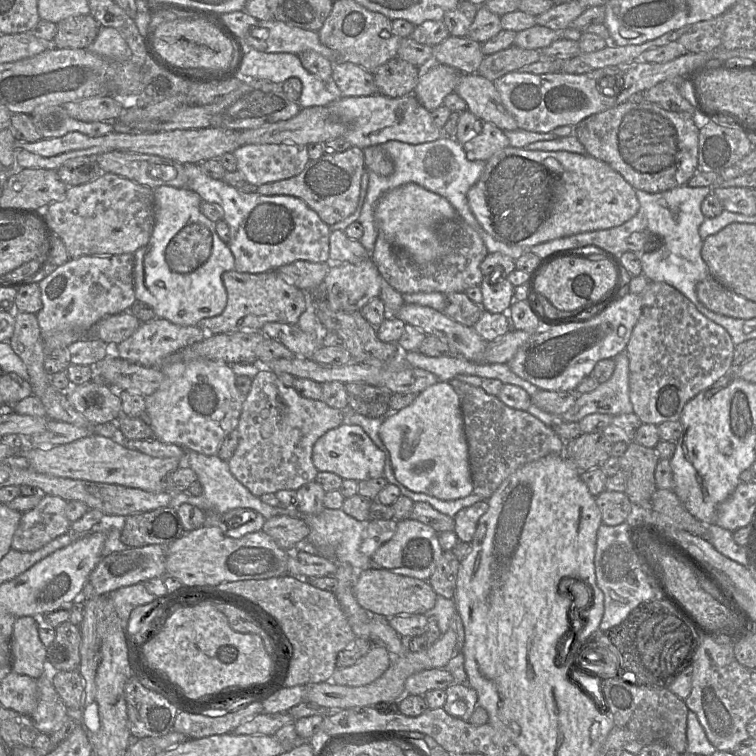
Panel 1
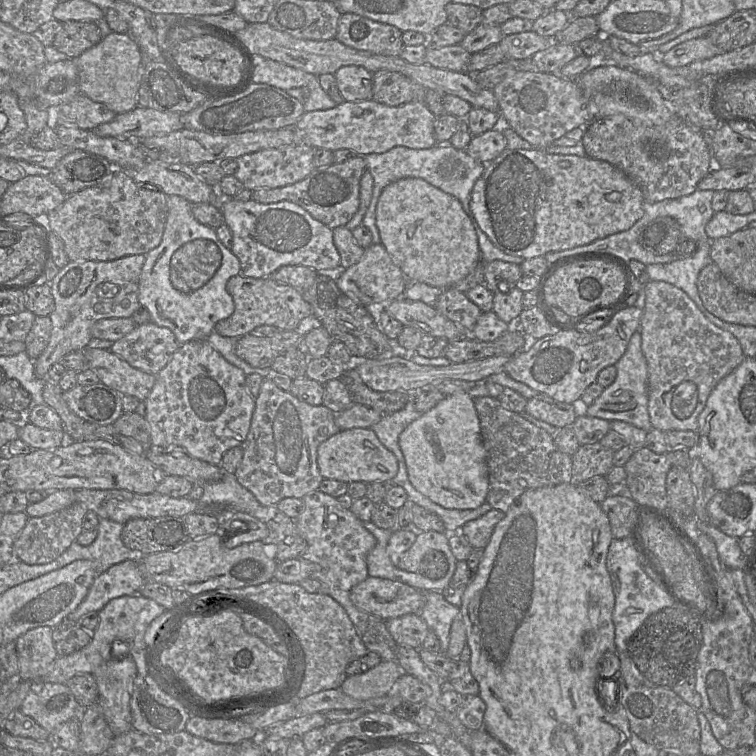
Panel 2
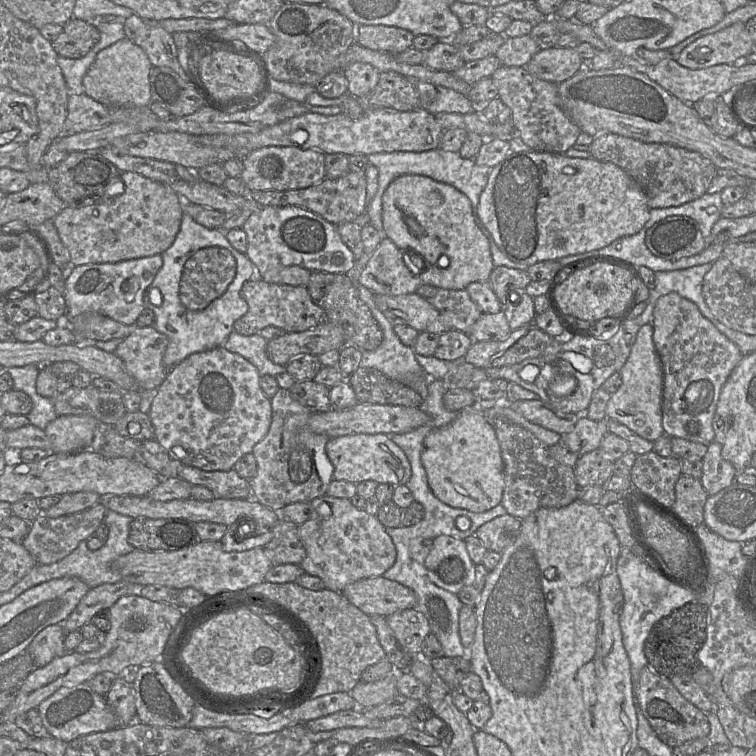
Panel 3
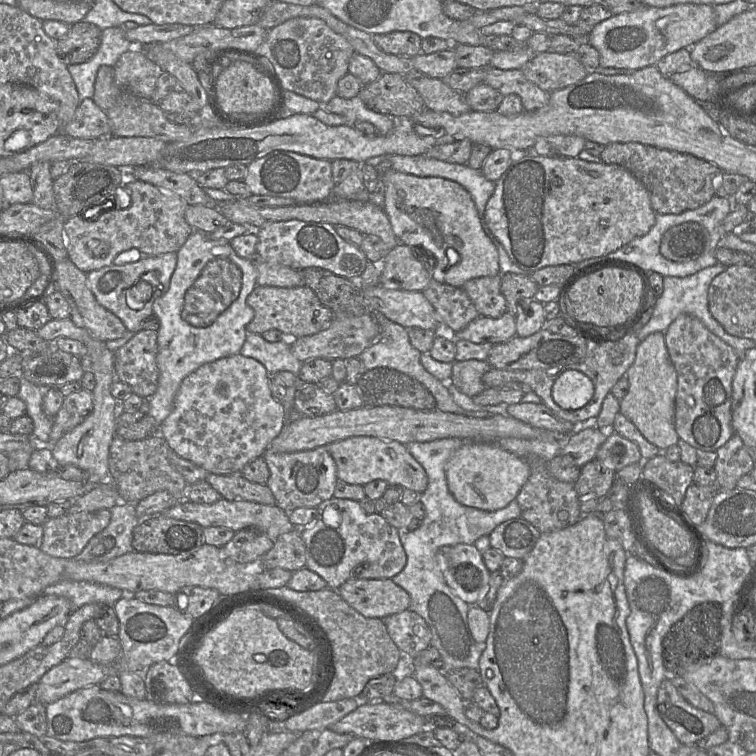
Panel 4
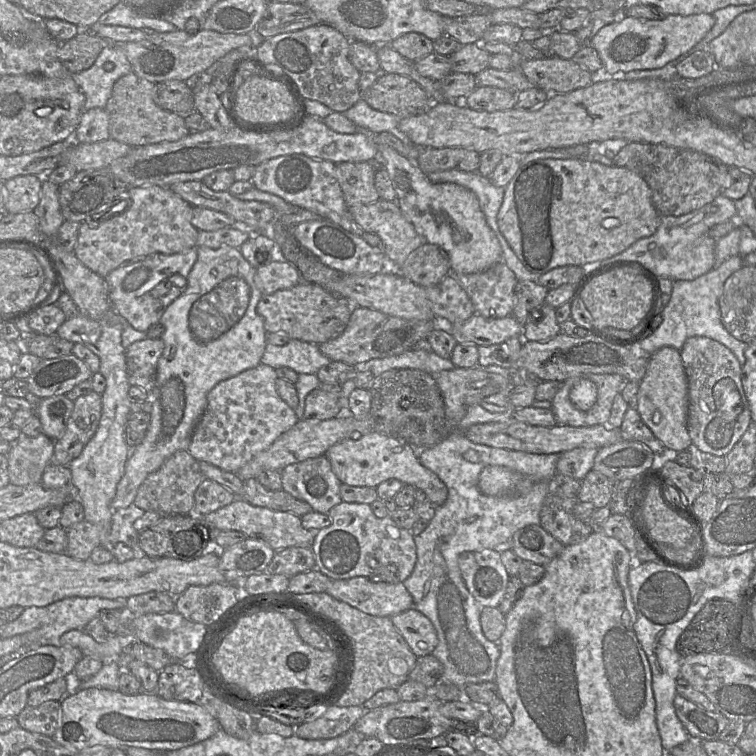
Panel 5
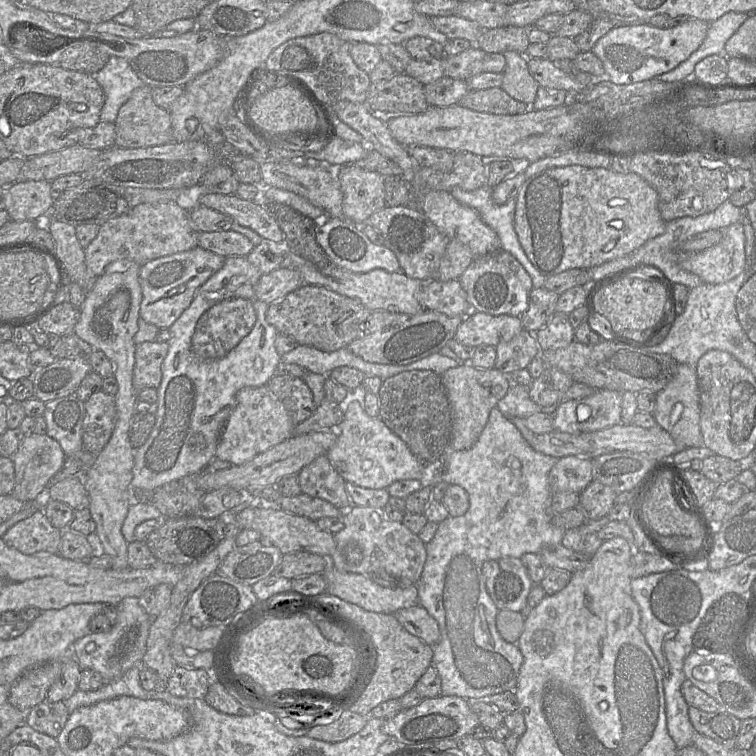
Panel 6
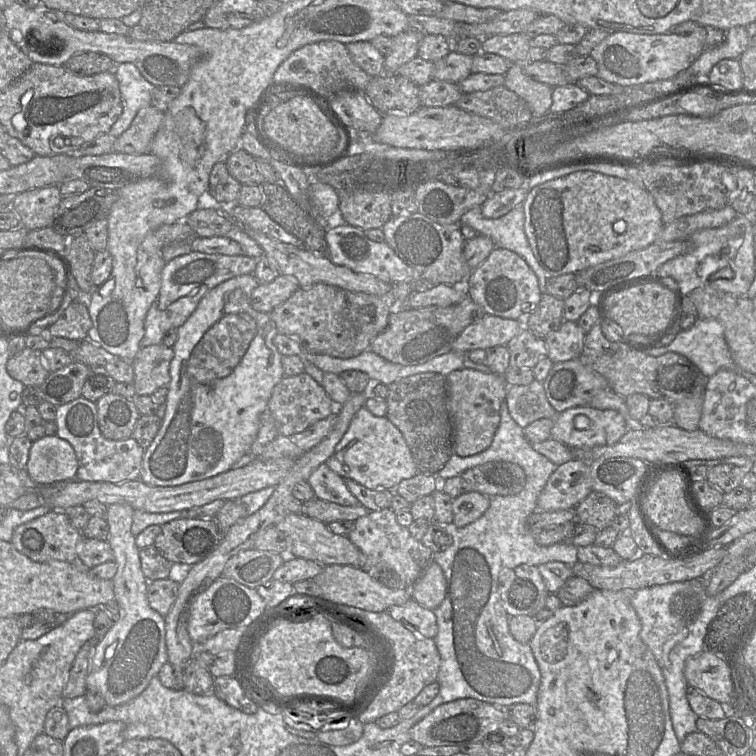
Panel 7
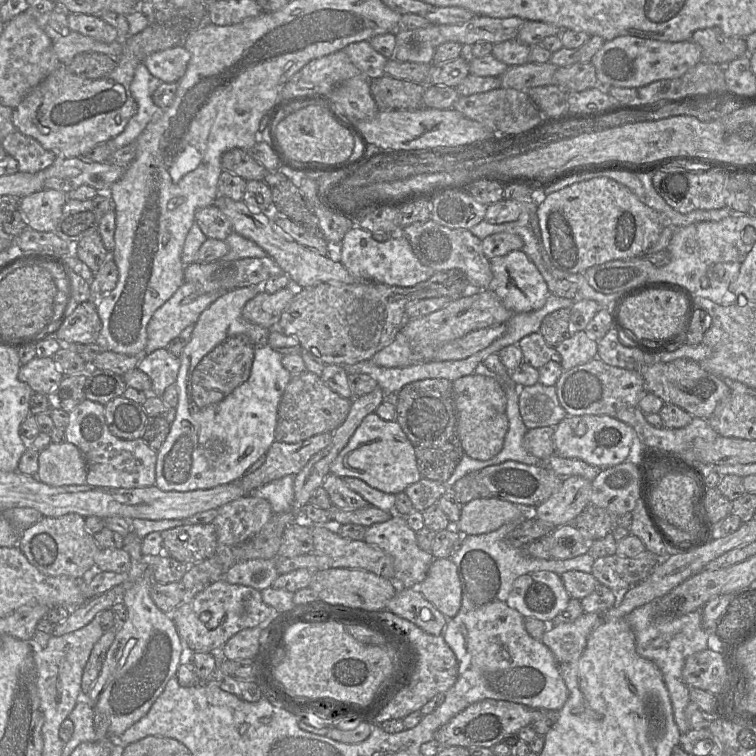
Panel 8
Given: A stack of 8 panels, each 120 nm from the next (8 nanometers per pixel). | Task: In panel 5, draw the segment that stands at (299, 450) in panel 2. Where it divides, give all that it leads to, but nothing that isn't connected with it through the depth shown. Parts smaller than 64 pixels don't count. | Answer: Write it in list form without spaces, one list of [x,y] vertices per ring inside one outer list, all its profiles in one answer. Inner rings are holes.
[[[326,455],[290,464],[281,470],[281,477],[282,490],[309,503],[315,512],[328,513],[332,507],[343,501],[340,495],[342,482],[333,472]]]

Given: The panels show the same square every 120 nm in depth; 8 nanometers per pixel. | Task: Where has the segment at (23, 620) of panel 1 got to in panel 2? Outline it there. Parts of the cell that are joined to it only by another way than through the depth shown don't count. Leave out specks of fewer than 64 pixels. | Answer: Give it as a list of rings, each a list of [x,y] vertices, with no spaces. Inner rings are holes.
[[[48,626],[37,627],[12,642],[17,650],[21,680],[41,678],[58,658],[53,630]]]

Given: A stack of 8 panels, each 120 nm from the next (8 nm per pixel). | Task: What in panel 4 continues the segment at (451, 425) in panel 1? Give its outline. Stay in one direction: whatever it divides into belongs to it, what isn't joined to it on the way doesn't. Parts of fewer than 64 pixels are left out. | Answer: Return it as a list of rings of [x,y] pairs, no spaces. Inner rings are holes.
[[[496,442],[464,444],[450,457],[445,471],[449,491],[460,504],[488,512],[500,510],[515,500],[530,474],[529,465],[525,459],[504,450]]]

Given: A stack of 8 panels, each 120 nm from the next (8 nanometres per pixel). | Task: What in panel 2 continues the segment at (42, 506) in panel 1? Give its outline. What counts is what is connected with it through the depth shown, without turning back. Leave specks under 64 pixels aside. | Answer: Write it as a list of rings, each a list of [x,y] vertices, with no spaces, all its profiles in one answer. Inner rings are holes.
[[[79,503],[42,516],[30,517],[13,545],[14,558],[29,565],[47,564],[62,555],[83,531],[87,508]]]

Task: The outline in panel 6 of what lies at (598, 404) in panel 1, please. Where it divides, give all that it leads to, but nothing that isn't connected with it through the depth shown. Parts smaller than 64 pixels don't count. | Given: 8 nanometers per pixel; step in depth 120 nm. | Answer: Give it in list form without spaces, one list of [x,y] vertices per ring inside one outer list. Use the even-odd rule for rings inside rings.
[[[678,364],[673,378],[661,391],[656,393],[656,404],[652,415],[657,425],[667,431],[675,443],[682,443],[687,448],[703,446],[699,426],[699,389],[695,367]]]

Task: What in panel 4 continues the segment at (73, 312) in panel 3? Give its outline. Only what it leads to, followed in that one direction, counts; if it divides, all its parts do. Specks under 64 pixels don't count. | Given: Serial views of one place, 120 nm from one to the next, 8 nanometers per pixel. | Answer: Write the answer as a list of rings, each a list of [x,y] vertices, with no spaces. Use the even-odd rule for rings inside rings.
[[[175,252],[159,256],[142,256],[136,262],[112,264],[87,273],[88,285],[100,305],[115,314],[129,331],[138,332],[143,322],[153,314],[154,300],[167,291],[176,264],[177,253]],[[139,281],[145,281],[152,286],[151,300],[146,302],[139,300],[130,306],[127,302],[129,289]]]

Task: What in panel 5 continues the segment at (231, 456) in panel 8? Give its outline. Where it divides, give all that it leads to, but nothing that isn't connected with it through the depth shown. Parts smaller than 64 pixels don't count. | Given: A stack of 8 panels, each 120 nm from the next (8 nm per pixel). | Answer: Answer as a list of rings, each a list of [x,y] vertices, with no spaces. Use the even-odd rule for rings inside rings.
[[[197,246],[196,250],[197,260],[189,275],[187,276],[187,286],[184,292],[166,308],[160,320],[165,328],[162,335],[162,339],[164,341],[164,350],[158,360],[157,379],[155,381],[155,386],[150,393],[150,400],[153,407],[150,413],[151,422],[142,443],[134,448],[131,448],[129,457],[126,461],[125,472],[117,485],[116,494],[112,501],[113,510],[130,506],[134,502],[140,485],[144,482],[149,474],[158,470],[163,465],[163,463],[175,452],[179,450],[187,450],[193,431],[207,407],[207,397],[209,392],[219,382],[259,365],[261,363],[262,355],[265,351],[267,344],[267,332],[264,328],[264,320],[262,316],[257,313],[257,304],[263,294],[256,285],[255,268],[243,257],[240,250],[235,247],[224,246],[220,248],[209,248],[206,246]]]

